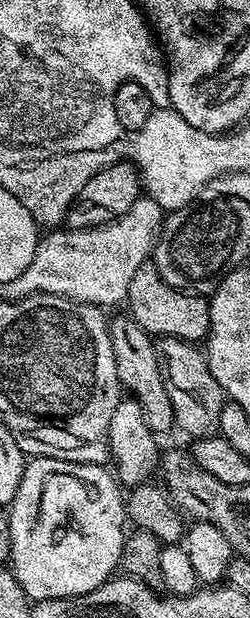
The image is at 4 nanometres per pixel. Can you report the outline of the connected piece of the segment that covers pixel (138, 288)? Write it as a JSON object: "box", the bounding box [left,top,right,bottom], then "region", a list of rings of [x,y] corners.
{"box":[125,263,210,342],"region":[[[154,263],[141,265],[137,274],[133,274],[133,282],[129,282],[125,304],[126,307],[131,307],[130,319],[152,337],[172,336],[190,342],[203,342],[207,339],[210,303],[202,296],[169,286],[169,282],[161,278]]]}

